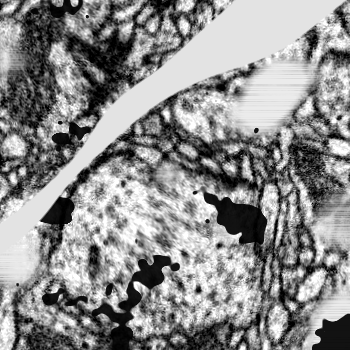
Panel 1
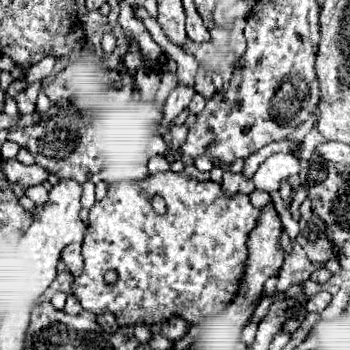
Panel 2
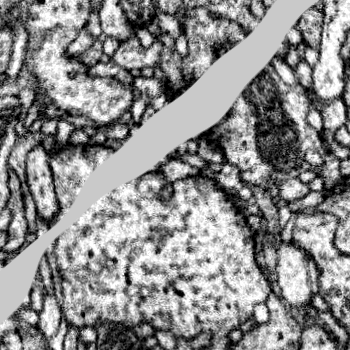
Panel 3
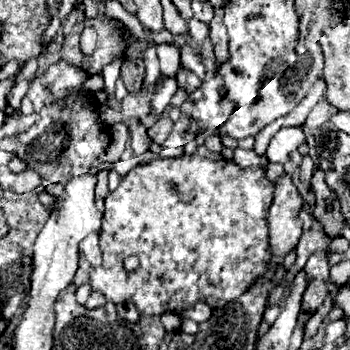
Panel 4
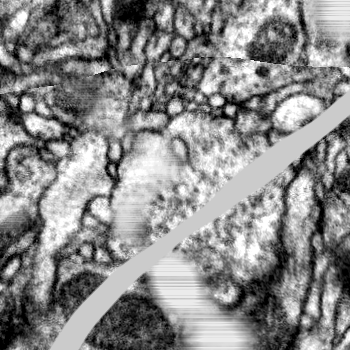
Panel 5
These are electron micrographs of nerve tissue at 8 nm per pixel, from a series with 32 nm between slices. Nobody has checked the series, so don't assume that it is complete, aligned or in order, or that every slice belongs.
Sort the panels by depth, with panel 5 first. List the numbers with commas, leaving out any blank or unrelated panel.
5, 2, 4, 1, 3

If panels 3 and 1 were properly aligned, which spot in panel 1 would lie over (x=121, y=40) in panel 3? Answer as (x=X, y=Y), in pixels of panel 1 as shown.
(x=176, y=22)

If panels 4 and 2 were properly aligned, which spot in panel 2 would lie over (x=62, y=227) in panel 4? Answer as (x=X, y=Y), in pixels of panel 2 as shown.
(x=44, y=235)

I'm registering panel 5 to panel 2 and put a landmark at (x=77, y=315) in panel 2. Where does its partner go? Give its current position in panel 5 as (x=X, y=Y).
(x=108, y=267)

